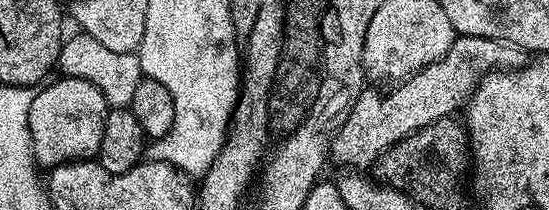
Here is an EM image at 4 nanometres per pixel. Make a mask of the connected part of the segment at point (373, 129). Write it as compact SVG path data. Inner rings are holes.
M457 35L450 50L438 62L426 66L422 71L409 76L407 80L395 85L385 96L365 90L352 104L344 118L344 123L337 127L330 140L330 160L336 164L345 164L348 170L368 170L377 163L384 151L395 146L399 140L406 138L411 132L422 130L422 126L430 126L430 122L438 122L442 118L452 116L455 108L463 109L477 84L490 72L490 64L498 60L498 46L496 40L478 38L477 36Z

